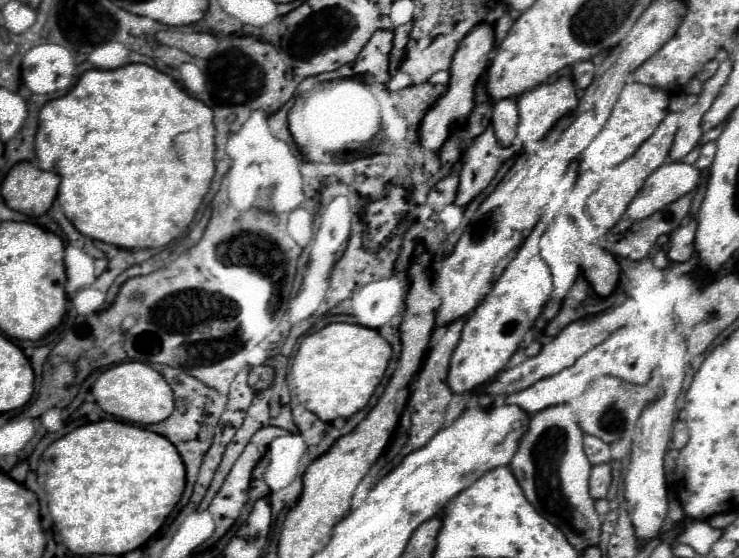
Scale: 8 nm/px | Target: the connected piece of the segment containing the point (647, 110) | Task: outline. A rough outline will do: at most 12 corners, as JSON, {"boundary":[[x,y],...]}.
{"boundary":[[624,85],[608,123],[580,157],[620,165],[656,131],[668,95]]}

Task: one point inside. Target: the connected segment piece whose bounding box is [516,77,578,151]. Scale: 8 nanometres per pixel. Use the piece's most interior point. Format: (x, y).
(539, 110)

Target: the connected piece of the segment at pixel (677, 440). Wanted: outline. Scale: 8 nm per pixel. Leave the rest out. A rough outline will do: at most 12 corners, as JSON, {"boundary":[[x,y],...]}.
{"boundary":[[684,421],[674,423],[672,447],[682,449],[688,441]]}

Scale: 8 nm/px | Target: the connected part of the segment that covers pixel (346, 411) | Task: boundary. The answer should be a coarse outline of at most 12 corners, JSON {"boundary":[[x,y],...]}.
{"boundary":[[330,323],[292,361],[324,421],[368,405],[390,361],[376,329]]}

